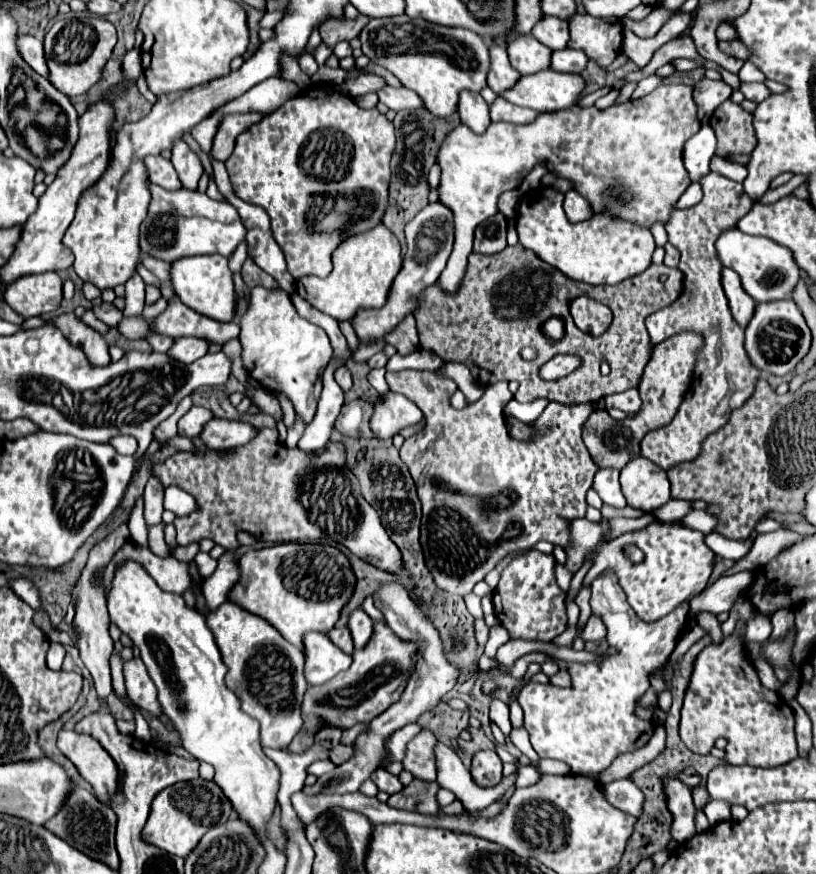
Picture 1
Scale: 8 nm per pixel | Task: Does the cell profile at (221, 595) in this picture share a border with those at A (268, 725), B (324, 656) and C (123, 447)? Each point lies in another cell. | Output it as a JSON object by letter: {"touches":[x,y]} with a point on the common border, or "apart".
{"A":{"touches":[219,606]},"B":"apart","C":"apart"}

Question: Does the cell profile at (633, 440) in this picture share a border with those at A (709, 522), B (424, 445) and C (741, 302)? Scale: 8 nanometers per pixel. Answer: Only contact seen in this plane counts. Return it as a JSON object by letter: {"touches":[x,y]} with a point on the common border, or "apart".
{"A":"apart","B":{"touches":[583,441]},"C":"apart"}

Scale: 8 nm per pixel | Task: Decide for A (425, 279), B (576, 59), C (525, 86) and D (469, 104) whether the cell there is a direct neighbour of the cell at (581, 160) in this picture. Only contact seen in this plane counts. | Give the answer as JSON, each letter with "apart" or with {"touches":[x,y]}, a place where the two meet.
{"A":{"touches":[454,234]},"B":"apart","C":{"touches":[558,110]},"D":{"touches":[473,130]}}

